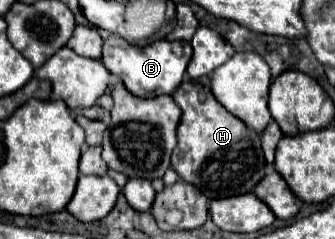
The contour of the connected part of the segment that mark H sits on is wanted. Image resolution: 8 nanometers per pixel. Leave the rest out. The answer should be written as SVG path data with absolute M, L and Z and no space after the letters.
M183 81L175 89L173 99L183 111L177 127L177 147L171 157L171 167L177 171L177 175L193 183L209 199L253 191L255 185L265 177L265 159L259 135L241 119L231 115L213 97L211 89L201 83Z

